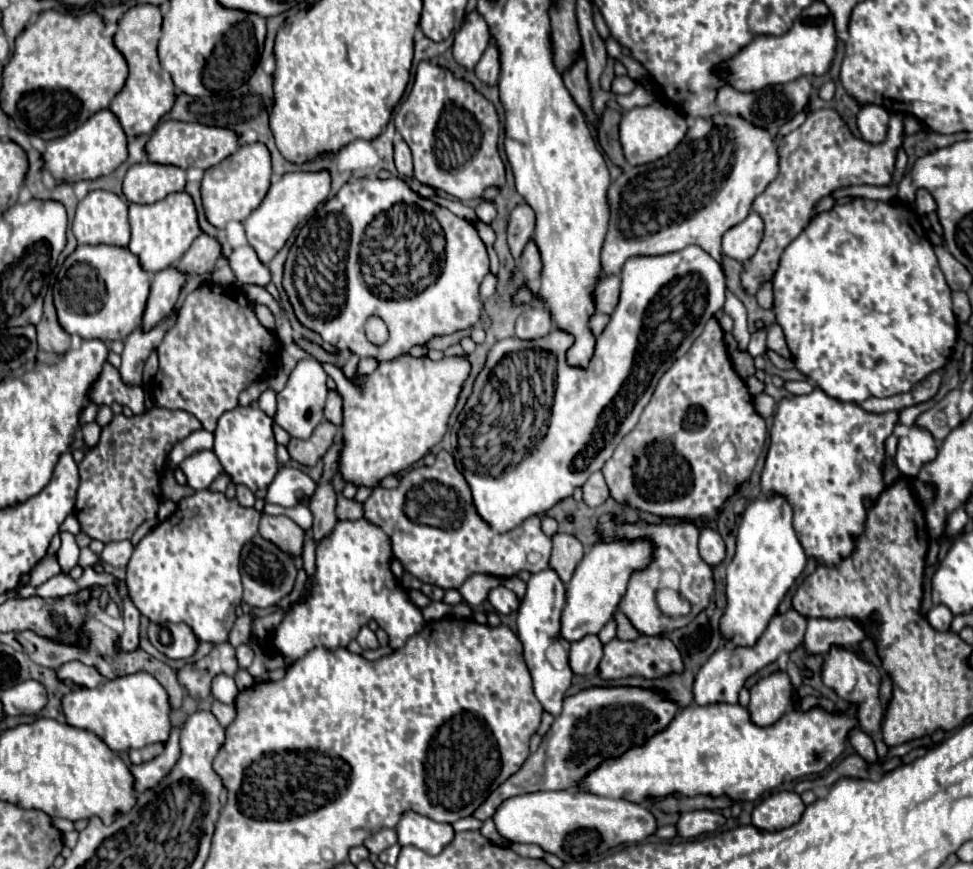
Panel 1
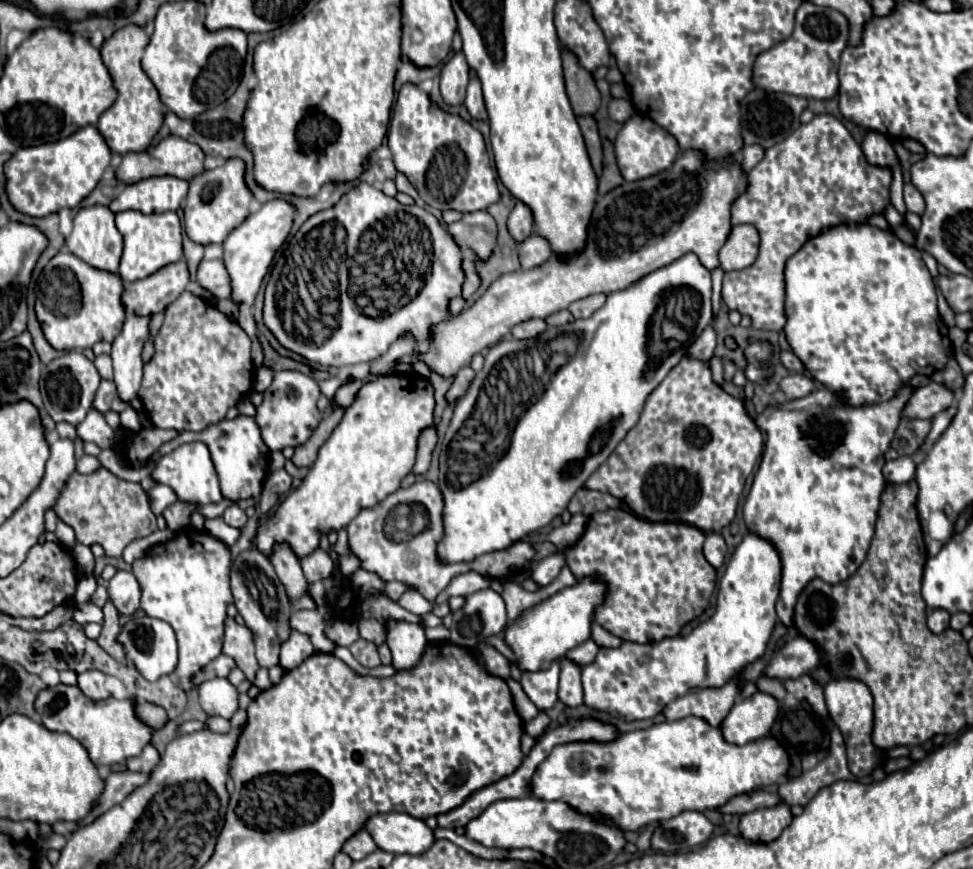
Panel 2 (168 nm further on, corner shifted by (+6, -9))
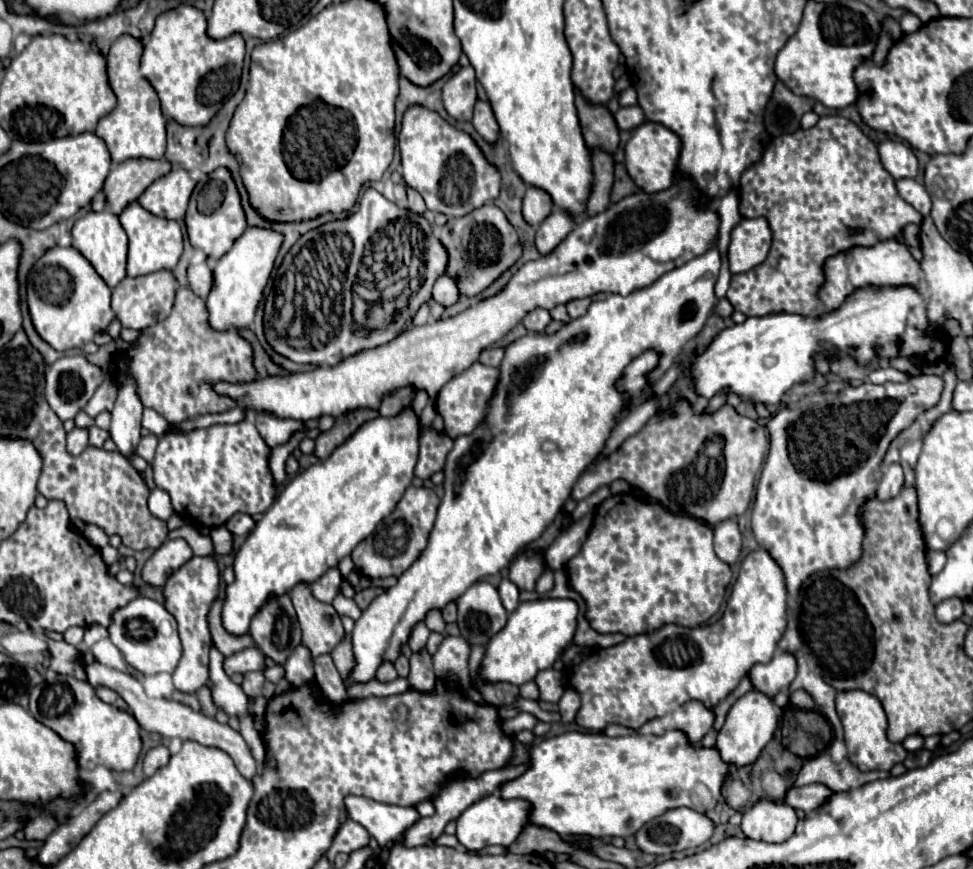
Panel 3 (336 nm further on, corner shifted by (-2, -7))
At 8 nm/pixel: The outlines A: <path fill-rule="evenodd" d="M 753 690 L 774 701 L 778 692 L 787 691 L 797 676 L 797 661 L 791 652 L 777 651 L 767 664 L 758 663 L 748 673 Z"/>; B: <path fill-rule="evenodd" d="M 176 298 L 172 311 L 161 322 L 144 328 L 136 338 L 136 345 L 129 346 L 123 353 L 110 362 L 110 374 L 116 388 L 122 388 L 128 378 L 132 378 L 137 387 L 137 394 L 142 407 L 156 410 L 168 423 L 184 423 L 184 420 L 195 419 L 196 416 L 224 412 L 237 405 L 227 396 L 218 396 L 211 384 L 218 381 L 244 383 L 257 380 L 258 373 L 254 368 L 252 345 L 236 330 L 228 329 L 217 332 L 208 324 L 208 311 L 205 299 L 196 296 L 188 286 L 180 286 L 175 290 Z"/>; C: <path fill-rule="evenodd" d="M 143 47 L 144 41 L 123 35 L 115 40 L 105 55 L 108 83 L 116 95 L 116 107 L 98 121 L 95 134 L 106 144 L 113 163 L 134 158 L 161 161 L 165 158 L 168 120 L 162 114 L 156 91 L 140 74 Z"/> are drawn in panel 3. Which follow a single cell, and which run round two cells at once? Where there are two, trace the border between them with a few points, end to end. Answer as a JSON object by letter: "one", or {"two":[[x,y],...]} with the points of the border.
{"A":"one","B":"one","C":"one"}

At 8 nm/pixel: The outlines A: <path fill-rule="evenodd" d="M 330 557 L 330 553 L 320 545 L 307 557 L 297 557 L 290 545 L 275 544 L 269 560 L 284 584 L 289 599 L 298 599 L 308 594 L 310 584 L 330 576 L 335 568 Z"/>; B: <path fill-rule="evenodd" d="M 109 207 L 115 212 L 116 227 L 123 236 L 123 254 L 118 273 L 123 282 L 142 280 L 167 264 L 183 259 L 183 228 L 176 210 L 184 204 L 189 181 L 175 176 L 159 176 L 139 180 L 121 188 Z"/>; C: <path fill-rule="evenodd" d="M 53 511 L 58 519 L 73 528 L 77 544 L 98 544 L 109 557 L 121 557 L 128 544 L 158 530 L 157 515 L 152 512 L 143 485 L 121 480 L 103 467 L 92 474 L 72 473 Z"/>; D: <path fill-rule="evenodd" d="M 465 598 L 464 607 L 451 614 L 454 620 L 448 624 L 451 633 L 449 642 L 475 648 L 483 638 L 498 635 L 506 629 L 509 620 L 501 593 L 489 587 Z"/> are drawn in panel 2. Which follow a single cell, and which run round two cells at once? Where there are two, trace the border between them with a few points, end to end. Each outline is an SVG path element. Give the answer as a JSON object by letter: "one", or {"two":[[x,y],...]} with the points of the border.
{"A":{"two":[[299,557],[299,565],[309,584]]},"B":{"two":[[175,211],[170,209],[161,212],[143,213],[136,209],[126,209],[115,213]]},"C":"one","D":"one"}

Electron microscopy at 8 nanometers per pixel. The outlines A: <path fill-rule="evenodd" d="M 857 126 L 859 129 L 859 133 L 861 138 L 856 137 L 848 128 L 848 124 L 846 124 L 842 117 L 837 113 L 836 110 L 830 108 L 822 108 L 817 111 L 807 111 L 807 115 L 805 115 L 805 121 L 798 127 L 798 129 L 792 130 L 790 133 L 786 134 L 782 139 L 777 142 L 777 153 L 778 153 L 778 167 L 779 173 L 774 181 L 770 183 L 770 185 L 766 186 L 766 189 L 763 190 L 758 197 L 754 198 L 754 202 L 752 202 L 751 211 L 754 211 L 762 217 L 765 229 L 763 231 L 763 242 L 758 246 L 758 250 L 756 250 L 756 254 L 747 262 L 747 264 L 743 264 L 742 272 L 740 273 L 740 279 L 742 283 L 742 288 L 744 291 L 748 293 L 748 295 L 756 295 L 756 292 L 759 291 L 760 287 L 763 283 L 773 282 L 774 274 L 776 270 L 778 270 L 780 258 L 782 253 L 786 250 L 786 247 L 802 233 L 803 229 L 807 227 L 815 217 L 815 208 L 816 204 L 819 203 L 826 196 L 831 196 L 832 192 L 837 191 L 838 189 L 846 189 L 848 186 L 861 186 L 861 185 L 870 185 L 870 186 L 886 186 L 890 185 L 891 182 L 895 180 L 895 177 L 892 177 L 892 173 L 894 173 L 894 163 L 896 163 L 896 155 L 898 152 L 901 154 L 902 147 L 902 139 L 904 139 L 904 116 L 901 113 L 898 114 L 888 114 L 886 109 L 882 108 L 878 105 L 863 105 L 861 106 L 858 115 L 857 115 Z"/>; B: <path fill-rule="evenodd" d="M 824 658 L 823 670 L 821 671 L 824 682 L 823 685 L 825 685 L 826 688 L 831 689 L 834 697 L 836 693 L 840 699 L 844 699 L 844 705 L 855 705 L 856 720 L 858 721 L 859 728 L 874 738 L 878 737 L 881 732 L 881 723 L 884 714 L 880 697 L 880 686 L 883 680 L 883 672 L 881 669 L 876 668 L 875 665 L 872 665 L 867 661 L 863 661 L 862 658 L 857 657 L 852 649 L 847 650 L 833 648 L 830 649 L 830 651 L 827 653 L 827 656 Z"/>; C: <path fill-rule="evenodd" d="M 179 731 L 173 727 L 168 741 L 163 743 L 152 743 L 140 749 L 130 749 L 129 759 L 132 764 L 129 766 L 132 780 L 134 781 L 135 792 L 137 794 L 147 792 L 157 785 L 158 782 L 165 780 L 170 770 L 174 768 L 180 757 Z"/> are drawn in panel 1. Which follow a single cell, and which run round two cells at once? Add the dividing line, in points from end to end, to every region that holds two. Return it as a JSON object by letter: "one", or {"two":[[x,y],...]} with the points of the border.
{"A":{"two":[[891,114],[888,120],[886,136],[881,142],[870,143],[861,138]]},"B":"one","C":{"two":[[164,744],[161,752],[152,759],[132,764]]}}

